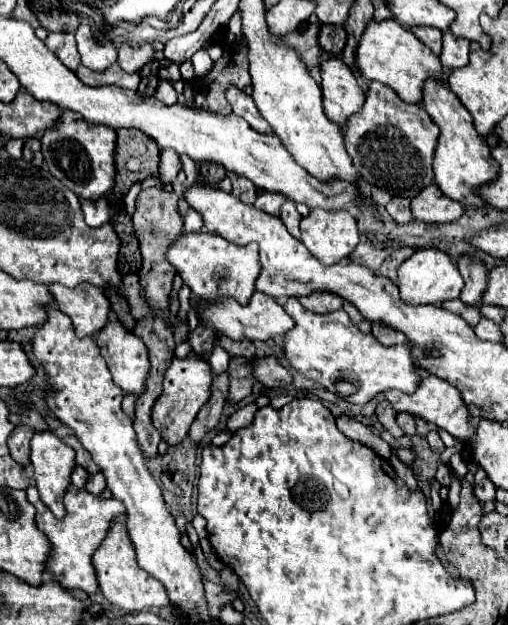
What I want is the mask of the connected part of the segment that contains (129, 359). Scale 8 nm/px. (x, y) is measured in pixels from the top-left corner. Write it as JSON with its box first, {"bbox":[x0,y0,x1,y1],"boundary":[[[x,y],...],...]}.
{"bbox":[96,320,148,394],"boundary":[[[118,320],[108,322],[100,334],[96,334],[96,344],[110,368],[112,380],[124,392],[142,394],[144,378],[148,374],[148,350],[144,342],[130,330],[126,330]]]}

